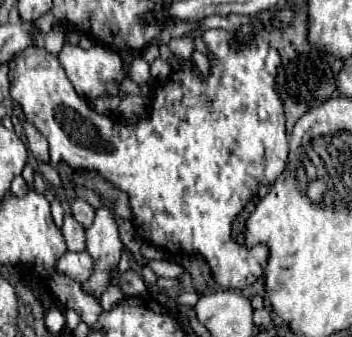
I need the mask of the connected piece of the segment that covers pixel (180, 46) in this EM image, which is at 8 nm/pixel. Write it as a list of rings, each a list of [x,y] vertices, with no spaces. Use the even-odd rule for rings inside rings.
[[[196,31],[194,35],[188,35],[188,37],[172,39],[172,41],[168,43],[170,51],[172,51],[176,57],[182,57],[182,59],[188,59],[188,61],[190,61],[190,57],[192,57],[192,51],[194,51],[194,45],[192,45],[192,41],[194,41],[194,37],[196,37],[196,35],[200,35],[200,31]]]

